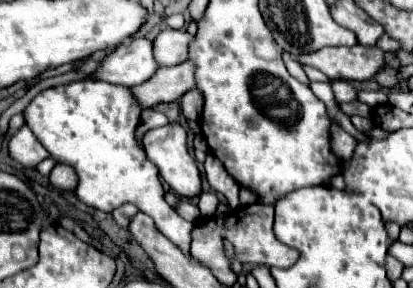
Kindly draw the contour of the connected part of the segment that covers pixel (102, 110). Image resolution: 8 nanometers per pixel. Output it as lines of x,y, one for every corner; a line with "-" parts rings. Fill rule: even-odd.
74,80
70,84
46,88
38,92
24,108
26,126
48,150
56,164
68,164
78,176
74,194
86,206
110,212
122,204
134,204
138,210
154,218
158,230
172,240
182,254
190,256
190,234
194,222
184,220
164,200
158,168
146,158
134,138
140,120
140,106
126,86
114,86
98,80

